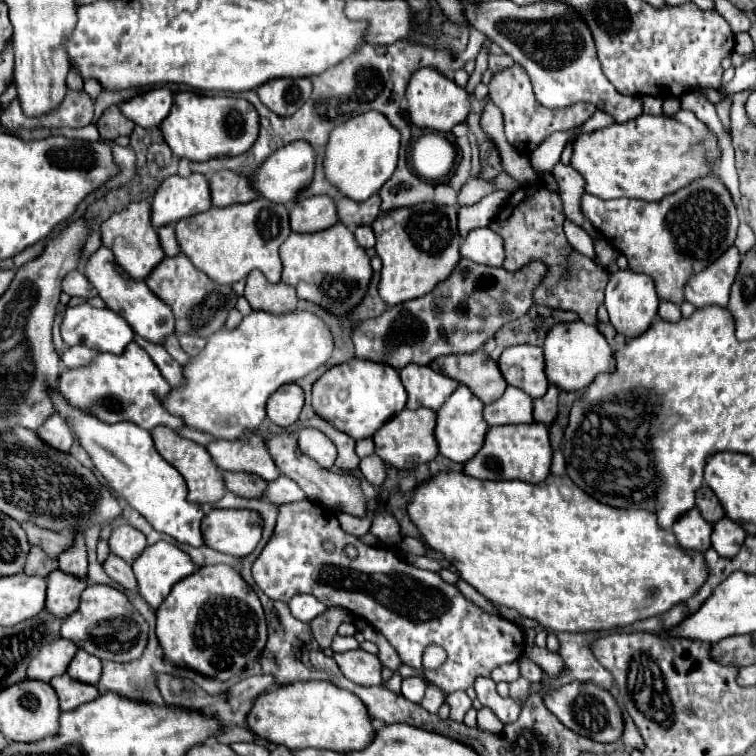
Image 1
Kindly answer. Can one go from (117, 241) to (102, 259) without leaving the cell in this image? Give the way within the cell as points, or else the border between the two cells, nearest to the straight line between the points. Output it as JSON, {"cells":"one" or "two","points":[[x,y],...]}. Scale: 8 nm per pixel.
{"cells":"two","points":[[102,246],[112,250],[115,262],[117,262],[118,267],[123,269],[123,272],[135,278],[135,280],[145,280]]}

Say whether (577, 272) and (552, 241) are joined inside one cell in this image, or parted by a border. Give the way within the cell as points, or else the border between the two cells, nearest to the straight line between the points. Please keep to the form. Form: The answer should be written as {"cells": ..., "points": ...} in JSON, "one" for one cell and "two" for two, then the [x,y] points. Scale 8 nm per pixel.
{"cells":"one","points":[[557,260]]}

